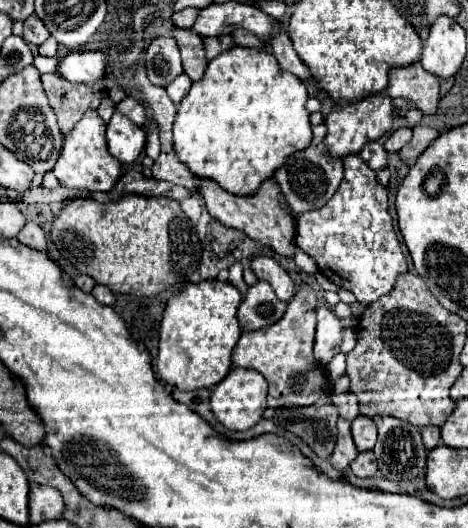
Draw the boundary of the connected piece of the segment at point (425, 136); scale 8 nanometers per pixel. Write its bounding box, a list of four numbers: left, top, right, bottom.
[398,126,440,160]

